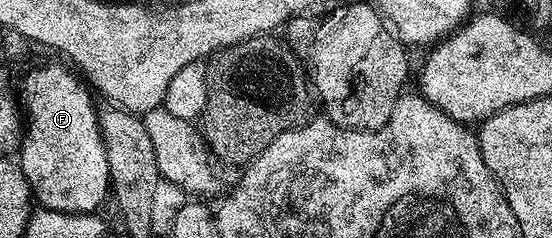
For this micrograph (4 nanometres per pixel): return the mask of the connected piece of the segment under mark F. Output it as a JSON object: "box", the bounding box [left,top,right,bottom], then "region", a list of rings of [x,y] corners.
{"box":[18,66,110,214],"region":[[[44,66],[41,70],[32,70],[24,78],[24,94],[22,90],[22,104],[26,109],[26,131],[22,136],[22,145],[18,151],[18,161],[22,172],[28,181],[28,187],[32,190],[33,199],[45,210],[57,210],[67,214],[90,214],[99,211],[104,197],[109,197],[110,185],[108,177],[107,149],[100,135],[97,107],[92,104],[92,98],[87,90],[66,70],[58,66]]]}

